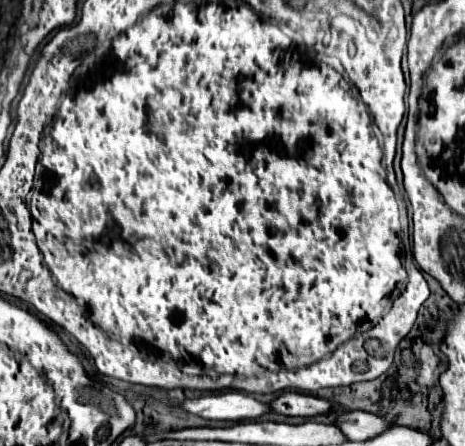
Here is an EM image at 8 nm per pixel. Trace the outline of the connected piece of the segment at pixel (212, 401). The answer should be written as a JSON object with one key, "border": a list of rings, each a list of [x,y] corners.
{"border":[[[225,391],[217,395],[185,399],[181,403],[181,409],[185,413],[193,413],[203,419],[243,421],[243,419],[257,419],[259,415],[269,411],[269,405],[263,405],[251,395],[241,391]]]}

